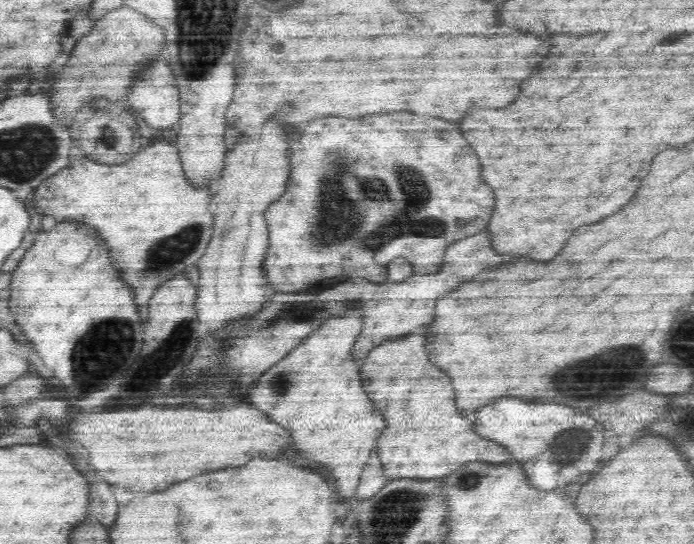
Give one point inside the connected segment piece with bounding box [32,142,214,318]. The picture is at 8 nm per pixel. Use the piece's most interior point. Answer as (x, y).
(154, 225)

